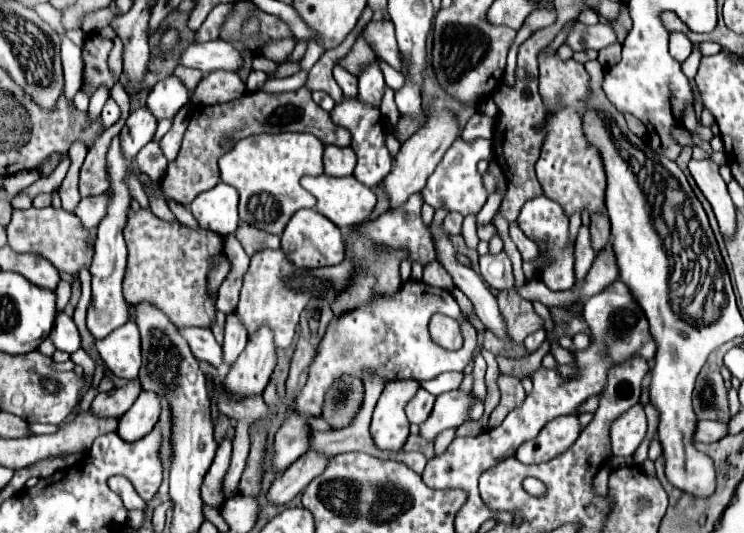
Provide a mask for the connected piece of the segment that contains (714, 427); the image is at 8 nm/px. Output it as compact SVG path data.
M700 420L696 424L694 442L716 442L726 434L726 424L712 422L712 420Z

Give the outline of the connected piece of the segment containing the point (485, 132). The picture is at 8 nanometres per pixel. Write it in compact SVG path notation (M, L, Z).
M472 116L462 132L462 140L466 142L472 142L472 140L478 140L478 138L486 138L491 140L494 137L494 118L490 116Z

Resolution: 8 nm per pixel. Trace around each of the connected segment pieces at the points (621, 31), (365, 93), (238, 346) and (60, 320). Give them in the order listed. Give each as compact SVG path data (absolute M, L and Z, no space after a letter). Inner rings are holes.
M620 2L620 14L616 20L608 22L612 26L612 30L616 32L618 36L618 42L624 42L624 38L628 36L630 28L632 28L632 18L630 18L630 12L628 12L628 4L626 2Z
M378 60L362 66L360 74L358 74L358 98L366 104L376 104L376 108L380 106L384 94L384 76L380 70Z
M232 312L228 314L226 318L226 332L224 332L224 344L222 344L222 350L224 350L224 370L232 366L232 360L236 360L240 356L240 352L244 350L248 342L248 334L244 330L244 326L240 324L238 316Z
M60 312L56 316L56 322L54 322L54 328L52 328L50 340L54 342L54 346L58 350L64 350L68 354L72 354L72 352L76 352L80 348L78 328L76 328L74 320L70 316L66 316L64 312Z

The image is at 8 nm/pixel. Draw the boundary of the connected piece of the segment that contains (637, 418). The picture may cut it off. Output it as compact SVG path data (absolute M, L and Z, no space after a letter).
M640 404L630 408L626 414L616 418L610 428L612 436L612 454L614 456L632 456L636 448L646 438L646 414Z

